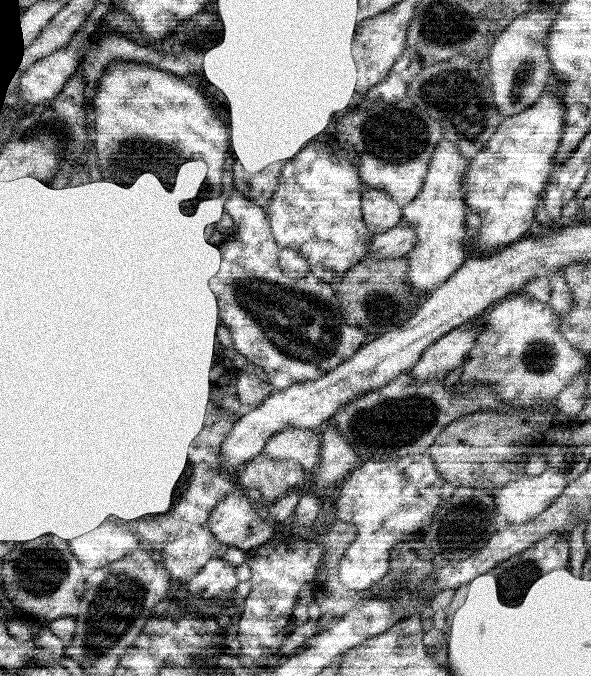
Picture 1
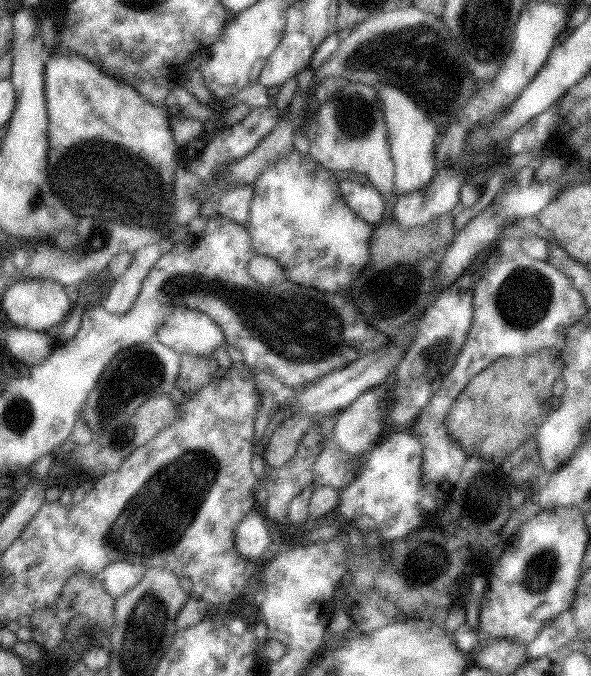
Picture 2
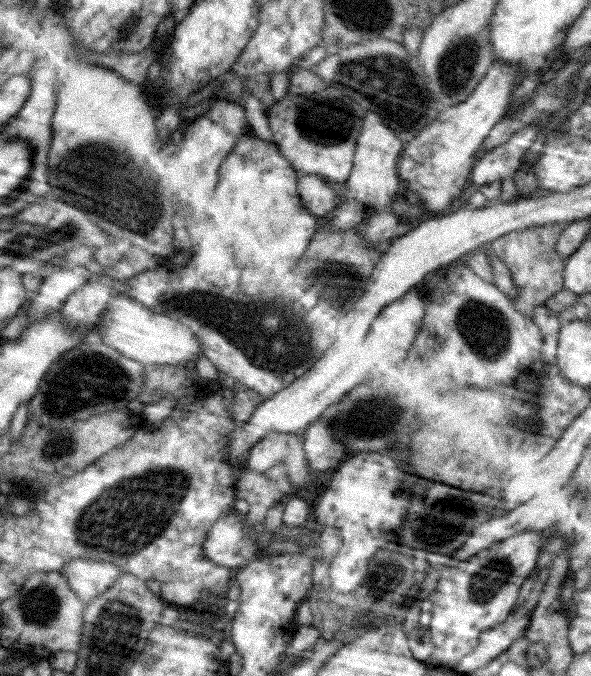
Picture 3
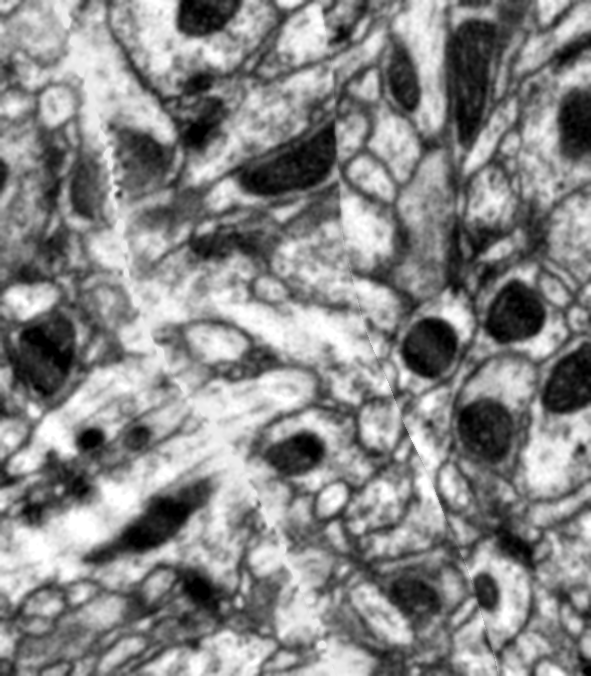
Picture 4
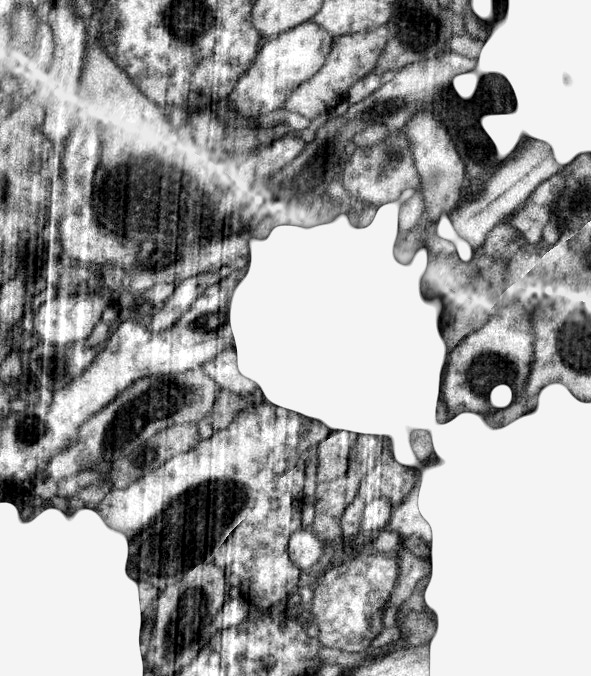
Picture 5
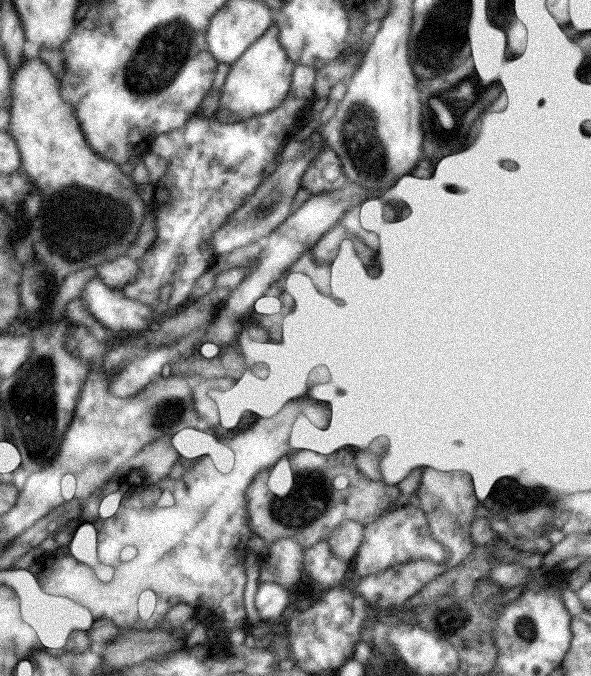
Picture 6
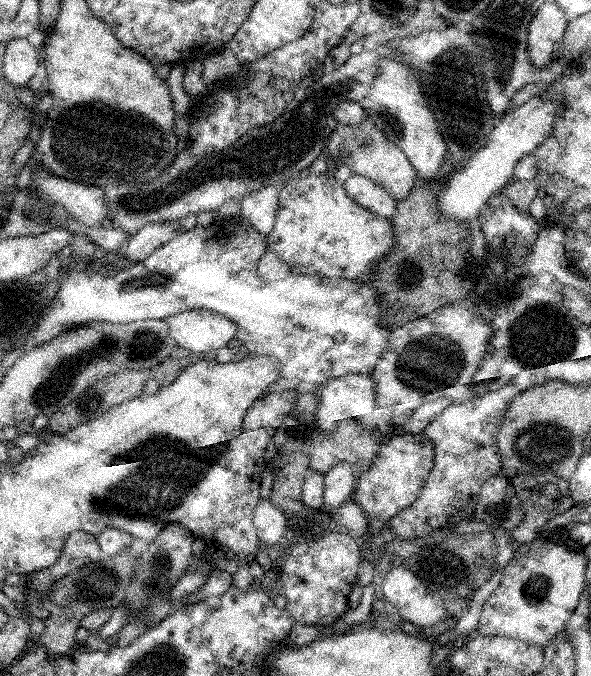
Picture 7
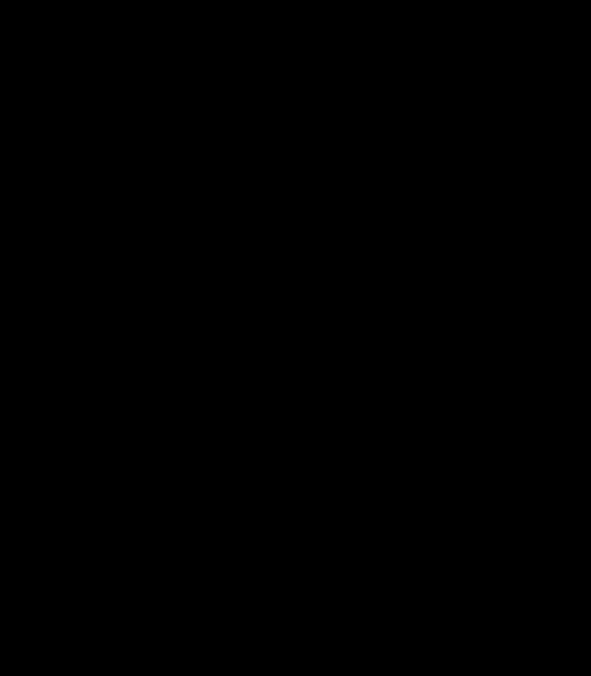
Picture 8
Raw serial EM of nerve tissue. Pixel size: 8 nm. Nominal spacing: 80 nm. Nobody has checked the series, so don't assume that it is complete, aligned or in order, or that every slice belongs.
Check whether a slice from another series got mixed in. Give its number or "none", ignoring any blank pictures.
none

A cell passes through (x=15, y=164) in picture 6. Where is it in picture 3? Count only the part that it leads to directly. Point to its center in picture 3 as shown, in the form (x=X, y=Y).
(x=7, y=103)

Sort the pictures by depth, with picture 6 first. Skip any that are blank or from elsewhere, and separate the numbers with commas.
6, 4, 7, 5, 2, 3, 1

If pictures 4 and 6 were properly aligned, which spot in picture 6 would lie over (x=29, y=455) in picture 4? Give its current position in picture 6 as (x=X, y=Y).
(x=23, y=507)

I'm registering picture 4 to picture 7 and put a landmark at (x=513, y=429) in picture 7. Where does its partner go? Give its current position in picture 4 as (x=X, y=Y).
(x=457, y=413)

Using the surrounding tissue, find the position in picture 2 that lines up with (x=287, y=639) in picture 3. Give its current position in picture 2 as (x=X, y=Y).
(x=319, y=625)

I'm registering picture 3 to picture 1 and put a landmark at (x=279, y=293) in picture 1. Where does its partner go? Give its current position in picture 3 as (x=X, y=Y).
(x=246, y=310)

